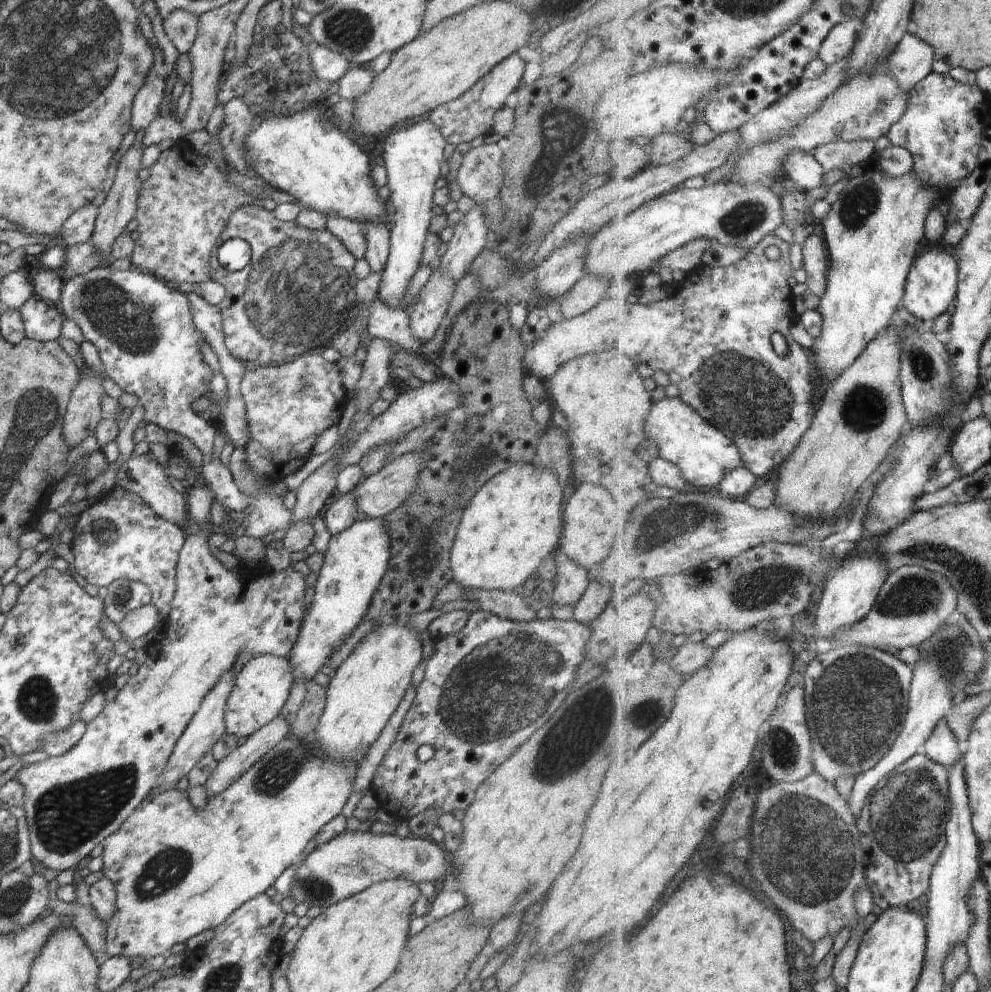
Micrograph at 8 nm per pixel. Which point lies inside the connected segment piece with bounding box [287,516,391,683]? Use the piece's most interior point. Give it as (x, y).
(356, 559)

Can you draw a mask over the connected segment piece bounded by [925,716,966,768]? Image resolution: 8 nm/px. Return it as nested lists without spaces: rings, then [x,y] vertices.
[[[946,716],[939,724],[938,729],[932,733],[925,750],[935,761],[951,768],[955,762],[964,758],[966,747],[958,740]]]

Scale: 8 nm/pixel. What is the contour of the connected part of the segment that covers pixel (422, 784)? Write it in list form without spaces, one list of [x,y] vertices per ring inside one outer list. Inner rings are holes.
[[[471,610],[471,617],[467,624],[454,635],[440,637],[434,639],[436,652],[427,661],[425,667],[425,675],[422,683],[416,689],[414,702],[408,708],[407,714],[402,721],[401,728],[396,736],[396,740],[390,746],[378,765],[373,778],[371,780],[370,789],[379,800],[378,808],[383,808],[397,822],[414,818],[420,812],[428,810],[428,808],[439,807],[444,813],[452,813],[454,810],[466,810],[475,799],[476,789],[488,778],[505,760],[508,760],[515,752],[538,730],[544,726],[545,722],[562,705],[562,701],[566,695],[573,689],[577,670],[585,660],[585,648],[591,637],[591,630],[588,625],[582,624],[574,617],[570,620],[558,620],[554,617],[545,619],[534,619],[528,622],[513,621],[503,619],[488,611]],[[420,746],[432,746],[434,755],[426,762],[420,762],[416,756]]]

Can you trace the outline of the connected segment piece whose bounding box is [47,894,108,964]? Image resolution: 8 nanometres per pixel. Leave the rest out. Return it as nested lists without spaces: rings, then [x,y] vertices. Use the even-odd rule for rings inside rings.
[[[51,894],[47,908],[50,908],[52,913],[68,915],[73,920],[71,922],[73,928],[84,939],[99,964],[102,964],[108,958],[105,949],[107,937],[105,924],[96,916],[92,906],[82,905],[77,900],[73,903],[67,903]]]

